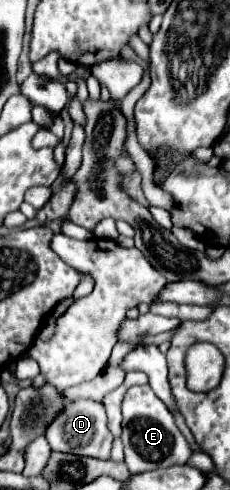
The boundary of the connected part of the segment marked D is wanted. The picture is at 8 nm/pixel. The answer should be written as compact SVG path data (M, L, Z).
M86 399L68 403L62 409L62 413L58 413L54 423L50 423L50 427L46 429L46 439L52 447L52 451L86 455L86 457L96 457L96 459L110 459L112 433L106 427L104 405L98 401L86 401Z

